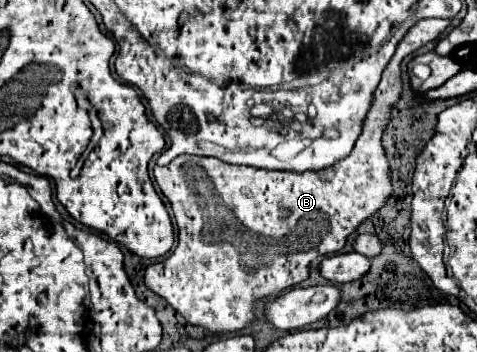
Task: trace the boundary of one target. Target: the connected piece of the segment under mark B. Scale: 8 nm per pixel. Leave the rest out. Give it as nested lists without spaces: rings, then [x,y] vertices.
[[[422,20],[406,32],[404,40],[398,42],[390,64],[382,72],[378,88],[374,90],[374,102],[370,104],[370,112],[366,114],[356,146],[350,156],[326,170],[294,174],[222,164],[222,160],[210,160],[210,156],[176,156],[168,166],[156,166],[154,178],[164,196],[170,200],[178,224],[178,246],[166,260],[146,268],[146,286],[162,296],[190,324],[202,326],[214,334],[230,334],[254,318],[252,304],[256,298],[274,296],[284,288],[306,280],[312,260],[342,250],[346,236],[354,232],[362,220],[382,208],[384,200],[392,194],[388,160],[380,138],[390,120],[390,106],[398,100],[402,90],[400,62],[404,56],[438,38],[448,24],[450,20]]]

